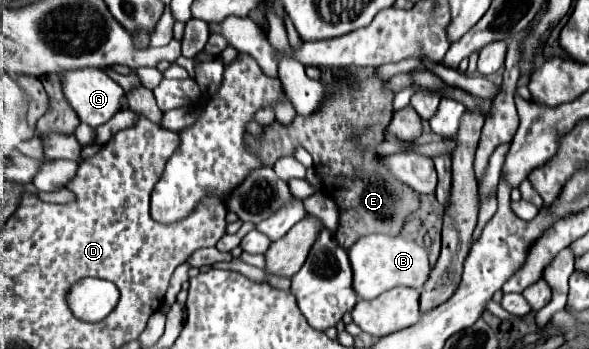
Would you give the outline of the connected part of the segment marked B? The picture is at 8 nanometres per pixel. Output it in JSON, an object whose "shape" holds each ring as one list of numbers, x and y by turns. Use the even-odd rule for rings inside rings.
{"shape":[[365,235,347,253,353,267,353,287,359,299,373,299,397,285,421,291,431,273,427,249,403,235]]}

